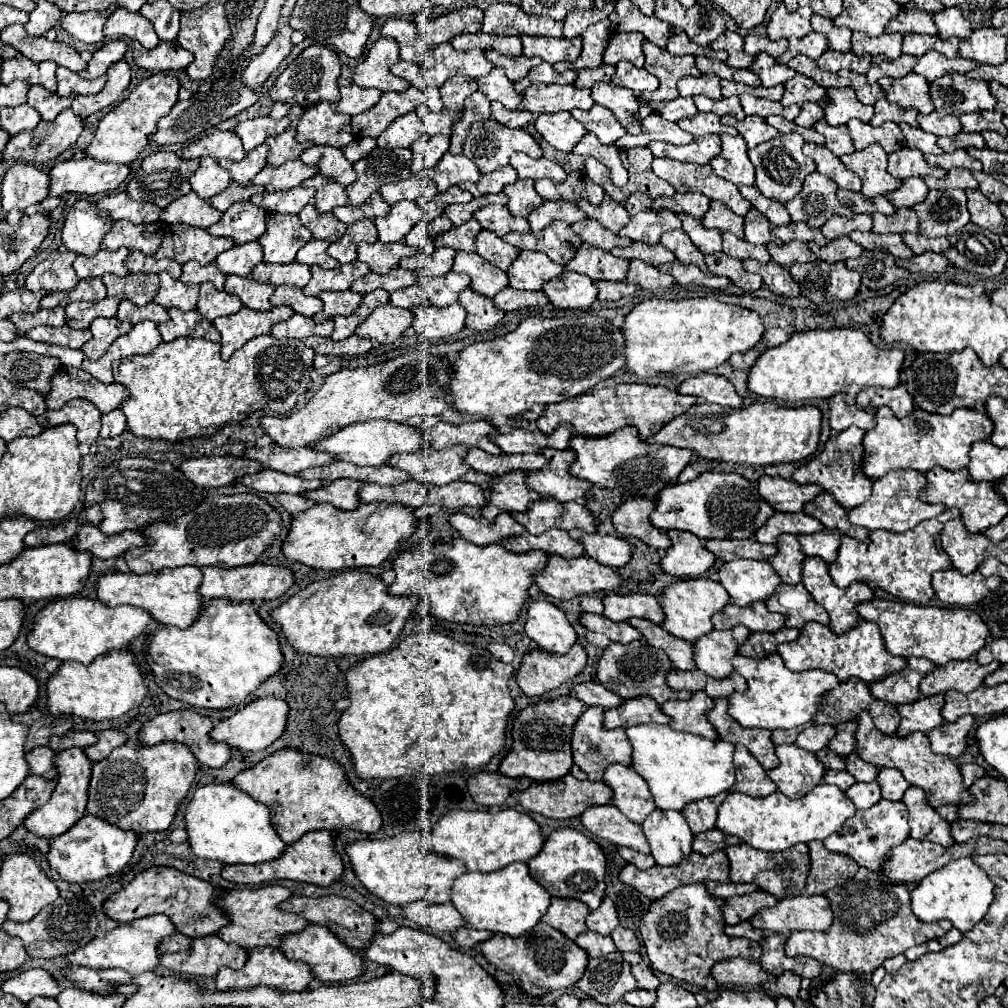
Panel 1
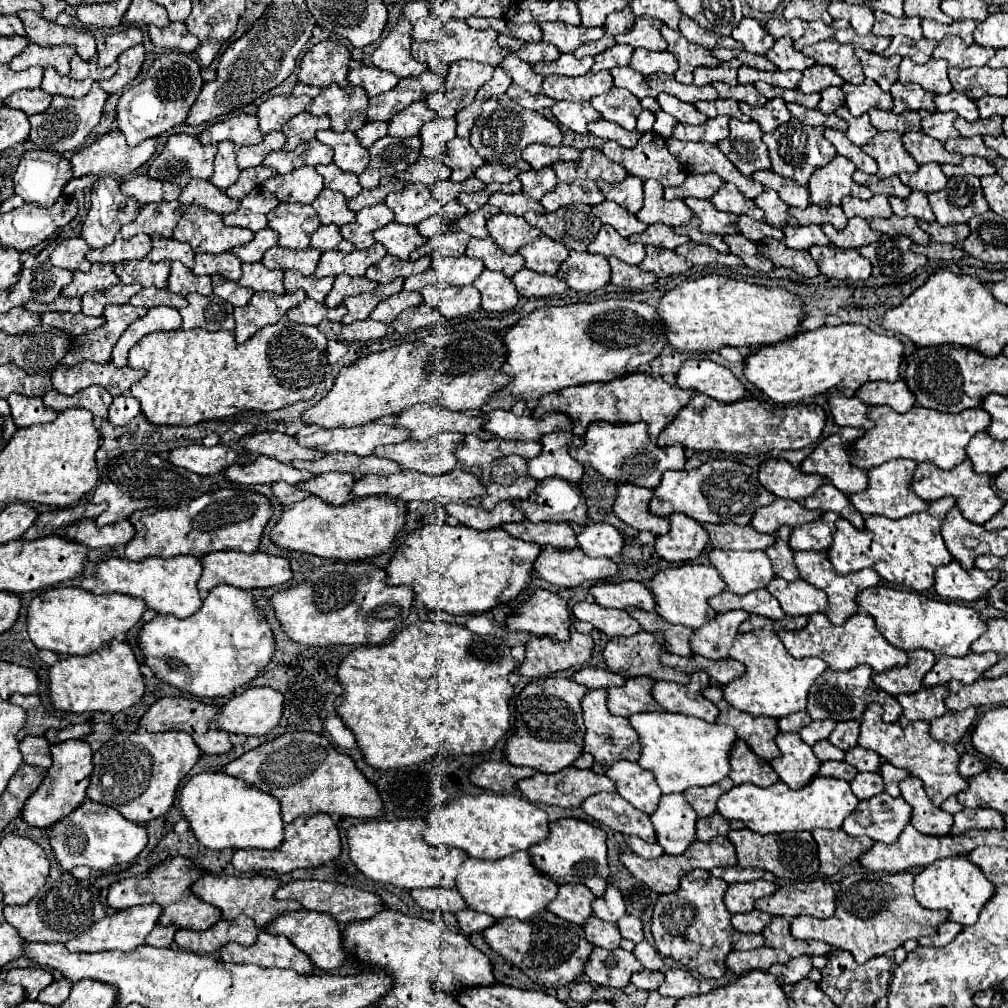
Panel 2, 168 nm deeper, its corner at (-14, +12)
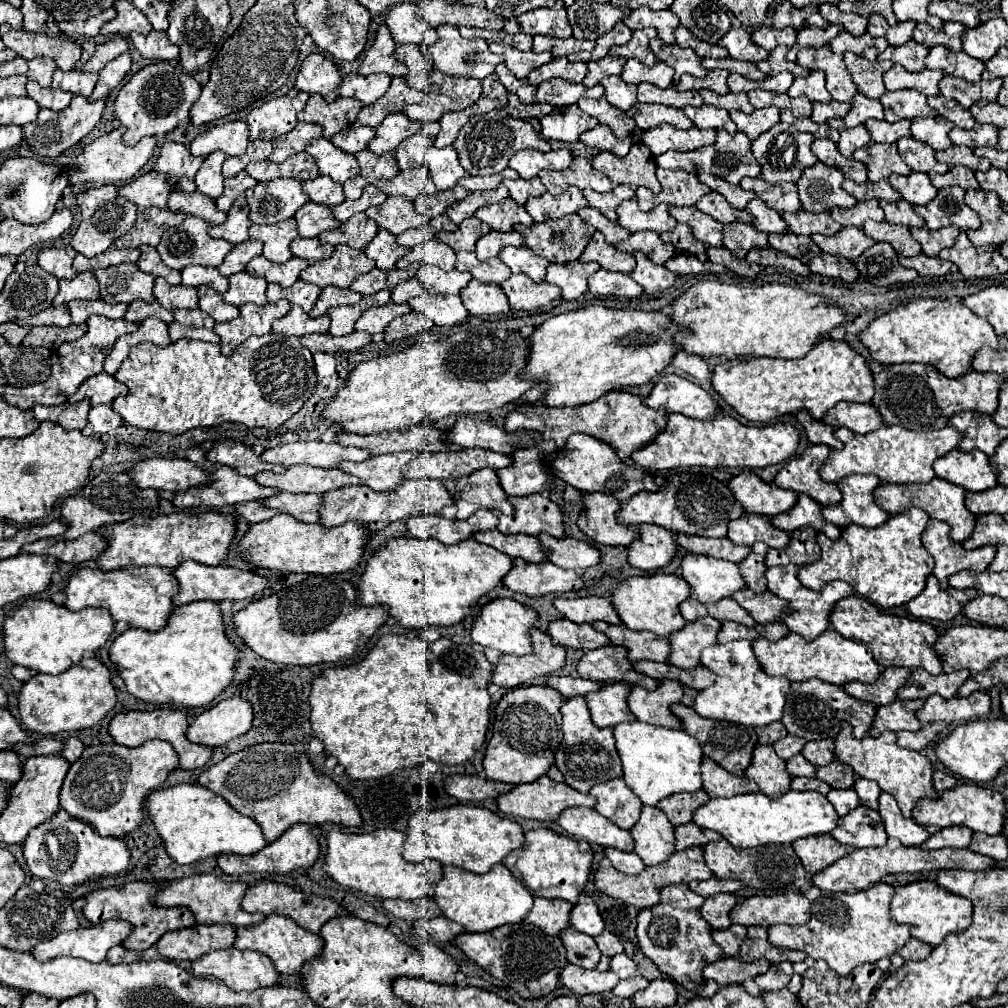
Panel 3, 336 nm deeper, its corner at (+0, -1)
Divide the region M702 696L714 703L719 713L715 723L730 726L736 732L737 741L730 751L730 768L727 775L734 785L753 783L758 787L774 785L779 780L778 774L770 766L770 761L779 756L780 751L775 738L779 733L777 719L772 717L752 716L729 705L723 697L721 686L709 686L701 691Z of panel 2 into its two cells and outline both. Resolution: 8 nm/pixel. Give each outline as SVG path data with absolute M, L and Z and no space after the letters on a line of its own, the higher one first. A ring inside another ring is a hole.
M709 686L701 693L719 711L715 723L730 726L736 732L737 740L744 740L757 757L770 762L779 756L780 751L775 742L779 733L777 719L752 716L751 713L735 709L724 699L721 686Z
M737 740L732 747L730 768L727 776L734 785L753 783L758 787L768 787L779 780L770 762L757 757L744 740Z

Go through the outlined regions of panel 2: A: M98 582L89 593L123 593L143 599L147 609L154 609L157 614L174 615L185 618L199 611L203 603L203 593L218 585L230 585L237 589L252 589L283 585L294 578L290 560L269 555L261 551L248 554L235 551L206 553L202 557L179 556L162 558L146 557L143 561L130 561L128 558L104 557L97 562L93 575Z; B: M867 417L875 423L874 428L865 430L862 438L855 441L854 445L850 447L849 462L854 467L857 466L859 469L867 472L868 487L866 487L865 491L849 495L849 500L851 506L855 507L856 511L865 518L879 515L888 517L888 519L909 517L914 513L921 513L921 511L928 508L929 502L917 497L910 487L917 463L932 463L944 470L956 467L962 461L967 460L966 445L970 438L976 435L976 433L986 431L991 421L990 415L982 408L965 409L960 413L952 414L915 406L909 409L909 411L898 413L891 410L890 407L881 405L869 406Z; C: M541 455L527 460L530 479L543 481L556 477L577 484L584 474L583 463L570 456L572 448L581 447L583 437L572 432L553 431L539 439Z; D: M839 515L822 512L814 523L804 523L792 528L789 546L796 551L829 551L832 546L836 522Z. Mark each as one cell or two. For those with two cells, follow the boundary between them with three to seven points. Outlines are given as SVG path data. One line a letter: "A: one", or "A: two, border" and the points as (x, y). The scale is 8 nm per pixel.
A: two, border (199, 557), (202, 570), (196, 585), (202, 593)
B: two, border (916, 463), (910, 458), (890, 458), (870, 467), (866, 471)
C: one
D: one

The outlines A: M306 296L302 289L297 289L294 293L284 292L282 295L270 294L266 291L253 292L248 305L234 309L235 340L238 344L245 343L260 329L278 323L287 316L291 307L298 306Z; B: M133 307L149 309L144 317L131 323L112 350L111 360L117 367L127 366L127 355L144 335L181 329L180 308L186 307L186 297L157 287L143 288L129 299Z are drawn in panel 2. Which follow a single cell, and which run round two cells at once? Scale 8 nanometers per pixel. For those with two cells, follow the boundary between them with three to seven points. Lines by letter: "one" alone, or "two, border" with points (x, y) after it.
A: one
B: two, border (149, 309), (152, 306), (163, 304), (178, 310)

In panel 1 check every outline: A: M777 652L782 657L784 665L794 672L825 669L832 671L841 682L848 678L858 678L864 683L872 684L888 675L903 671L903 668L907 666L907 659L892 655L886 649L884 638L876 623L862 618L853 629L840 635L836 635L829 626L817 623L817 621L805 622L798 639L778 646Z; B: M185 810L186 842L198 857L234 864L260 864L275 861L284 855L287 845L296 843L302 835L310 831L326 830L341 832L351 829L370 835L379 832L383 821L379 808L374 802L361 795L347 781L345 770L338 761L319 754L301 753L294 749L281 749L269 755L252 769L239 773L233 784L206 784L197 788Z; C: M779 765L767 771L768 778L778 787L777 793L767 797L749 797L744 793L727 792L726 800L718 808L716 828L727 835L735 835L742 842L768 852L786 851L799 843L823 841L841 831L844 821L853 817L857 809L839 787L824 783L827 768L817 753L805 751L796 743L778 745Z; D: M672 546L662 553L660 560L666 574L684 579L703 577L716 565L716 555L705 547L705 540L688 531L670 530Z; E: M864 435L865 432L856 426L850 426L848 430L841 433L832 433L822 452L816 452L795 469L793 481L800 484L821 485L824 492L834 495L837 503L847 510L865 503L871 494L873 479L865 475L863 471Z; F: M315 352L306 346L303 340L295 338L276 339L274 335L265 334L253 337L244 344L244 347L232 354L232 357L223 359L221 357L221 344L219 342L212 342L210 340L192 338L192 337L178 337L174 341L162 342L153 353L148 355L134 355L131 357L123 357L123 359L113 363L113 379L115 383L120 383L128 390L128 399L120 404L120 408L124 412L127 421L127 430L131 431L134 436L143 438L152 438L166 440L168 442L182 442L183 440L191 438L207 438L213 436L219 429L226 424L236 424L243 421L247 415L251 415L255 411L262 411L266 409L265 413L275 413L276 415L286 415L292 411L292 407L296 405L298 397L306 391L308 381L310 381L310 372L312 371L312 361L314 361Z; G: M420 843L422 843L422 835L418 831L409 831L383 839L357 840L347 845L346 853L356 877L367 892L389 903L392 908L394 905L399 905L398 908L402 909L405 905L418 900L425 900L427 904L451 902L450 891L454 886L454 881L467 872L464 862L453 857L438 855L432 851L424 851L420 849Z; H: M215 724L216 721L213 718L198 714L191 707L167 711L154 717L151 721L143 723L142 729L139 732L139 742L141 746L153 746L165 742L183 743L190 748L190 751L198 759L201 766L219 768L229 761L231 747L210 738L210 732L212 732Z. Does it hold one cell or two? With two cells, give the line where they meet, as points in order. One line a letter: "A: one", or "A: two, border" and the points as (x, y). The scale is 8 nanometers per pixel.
A: one
B: two, border (233, 784), (253, 798), (266, 803), (271, 808), (273, 812), (273, 827), (286, 846)
C: two, border (822, 782), (800, 797), (790, 798), (782, 792), (778, 792)
D: one
E: one
F: one
G: one
H: one

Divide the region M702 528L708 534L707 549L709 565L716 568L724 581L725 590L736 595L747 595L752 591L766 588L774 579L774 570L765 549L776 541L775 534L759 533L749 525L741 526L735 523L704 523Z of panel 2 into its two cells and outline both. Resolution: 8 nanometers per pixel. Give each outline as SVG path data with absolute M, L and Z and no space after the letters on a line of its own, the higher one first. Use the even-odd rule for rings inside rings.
M704 523L702 528L708 534L709 547L716 549L765 551L776 541L775 534L759 533L750 524Z
M707 549L709 565L716 568L724 581L725 590L747 595L766 588L774 579L774 570L765 551Z

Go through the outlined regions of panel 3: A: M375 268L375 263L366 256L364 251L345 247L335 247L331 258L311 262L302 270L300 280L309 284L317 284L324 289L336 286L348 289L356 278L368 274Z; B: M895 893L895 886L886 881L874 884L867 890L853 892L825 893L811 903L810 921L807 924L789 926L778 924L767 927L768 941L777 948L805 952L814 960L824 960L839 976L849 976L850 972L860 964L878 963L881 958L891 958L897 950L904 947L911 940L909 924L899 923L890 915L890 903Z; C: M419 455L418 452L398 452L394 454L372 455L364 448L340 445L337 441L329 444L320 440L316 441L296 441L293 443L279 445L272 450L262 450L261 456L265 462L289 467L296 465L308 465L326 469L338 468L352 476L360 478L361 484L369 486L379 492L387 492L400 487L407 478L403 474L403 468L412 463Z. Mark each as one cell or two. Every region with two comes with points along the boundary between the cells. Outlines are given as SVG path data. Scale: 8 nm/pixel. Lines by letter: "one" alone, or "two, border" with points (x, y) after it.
A: one
B: one
C: two, border (372, 455), (361, 461), (345, 460), (338, 467)

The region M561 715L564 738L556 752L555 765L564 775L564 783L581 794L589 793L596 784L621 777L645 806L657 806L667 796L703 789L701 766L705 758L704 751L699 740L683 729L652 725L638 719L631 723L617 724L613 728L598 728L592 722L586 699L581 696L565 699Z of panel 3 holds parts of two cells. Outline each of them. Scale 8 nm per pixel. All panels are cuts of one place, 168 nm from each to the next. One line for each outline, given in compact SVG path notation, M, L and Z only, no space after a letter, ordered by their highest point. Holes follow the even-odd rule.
M581 696L565 699L561 715L564 738L556 752L555 765L564 775L564 783L581 794L587 794L596 784L623 777L613 728L598 728L594 725L586 699Z
M635 720L631 723L621 723L613 726L616 749L623 769L623 779L634 794L645 806L657 806L659 802L679 793L696 792L703 789L702 762L705 754L699 740L696 740L683 729L657 726Z

